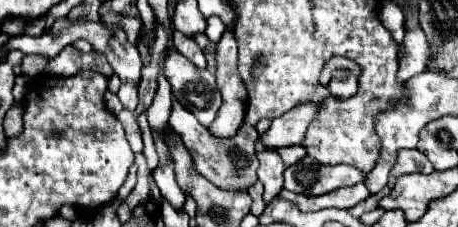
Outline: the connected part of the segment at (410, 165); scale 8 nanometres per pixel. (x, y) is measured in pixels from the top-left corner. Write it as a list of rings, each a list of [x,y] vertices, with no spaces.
[[[403,149],[397,155],[397,163],[391,169],[387,185],[393,187],[397,177],[405,175],[405,173],[431,173],[431,171],[433,171],[433,167],[423,153],[419,153],[417,149]]]

